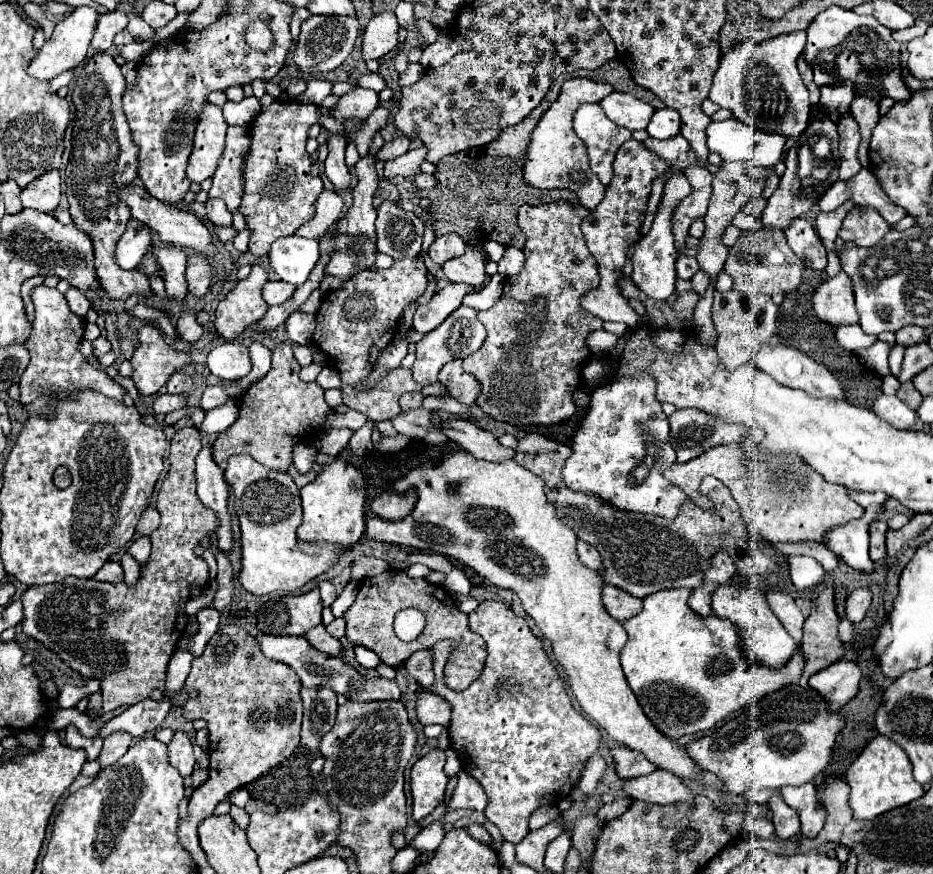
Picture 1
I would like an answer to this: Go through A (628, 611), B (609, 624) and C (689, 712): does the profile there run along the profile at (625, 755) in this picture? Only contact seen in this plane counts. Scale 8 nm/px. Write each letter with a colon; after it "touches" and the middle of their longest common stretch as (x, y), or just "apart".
A: apart
B: touches (640, 752)
C: apart

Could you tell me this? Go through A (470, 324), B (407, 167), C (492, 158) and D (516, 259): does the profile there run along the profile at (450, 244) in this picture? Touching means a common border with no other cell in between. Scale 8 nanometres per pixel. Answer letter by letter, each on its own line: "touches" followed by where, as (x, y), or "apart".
A: apart
B: apart
C: touches (453, 232)
D: apart

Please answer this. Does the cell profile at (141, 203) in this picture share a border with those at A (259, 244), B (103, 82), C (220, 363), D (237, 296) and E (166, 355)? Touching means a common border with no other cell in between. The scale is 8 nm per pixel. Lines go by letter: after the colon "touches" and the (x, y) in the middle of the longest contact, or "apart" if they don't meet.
A: apart
B: touches (121, 201)
C: apart
D: apart
E: apart

